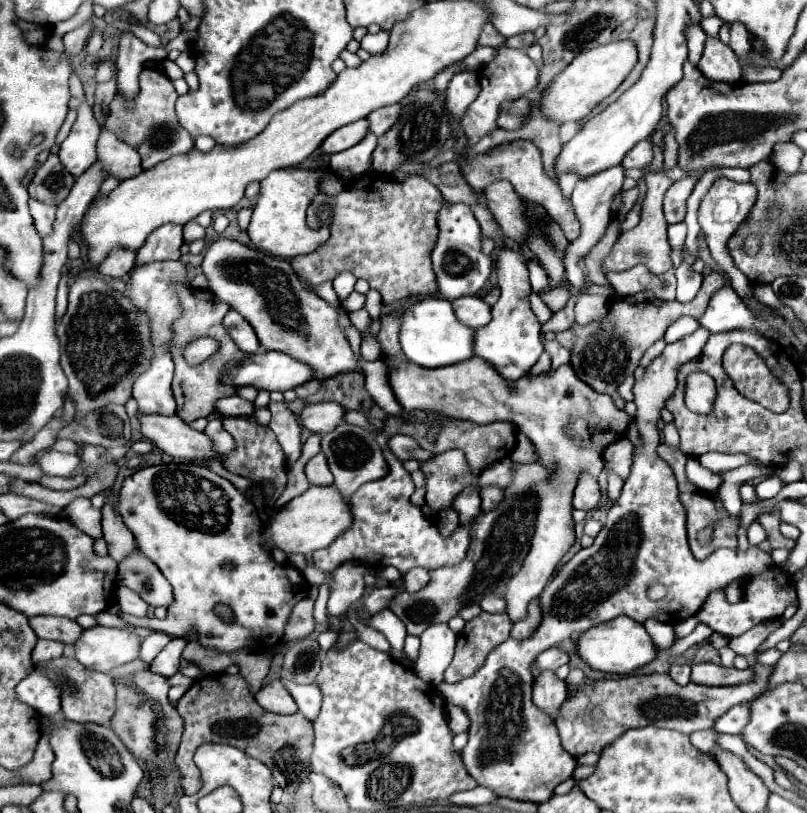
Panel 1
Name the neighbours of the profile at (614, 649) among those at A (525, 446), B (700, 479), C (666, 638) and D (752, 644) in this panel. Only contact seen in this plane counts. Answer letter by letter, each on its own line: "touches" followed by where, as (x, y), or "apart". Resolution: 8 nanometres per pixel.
A: apart
B: apart
C: touches (650, 637)
D: apart

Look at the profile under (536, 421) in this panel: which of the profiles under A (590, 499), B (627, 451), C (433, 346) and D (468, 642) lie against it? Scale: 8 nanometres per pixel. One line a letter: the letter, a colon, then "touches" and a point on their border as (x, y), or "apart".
A: touches (576, 482)
B: touches (607, 446)
C: touches (440, 366)
D: touches (509, 617)

